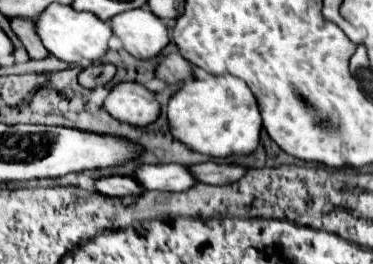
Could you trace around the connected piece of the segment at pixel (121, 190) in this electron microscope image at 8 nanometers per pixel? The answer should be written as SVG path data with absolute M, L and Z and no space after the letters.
M106 176L98 178L94 182L94 190L104 196L130 196L130 194L142 194L144 190L138 190L136 182L128 176Z

